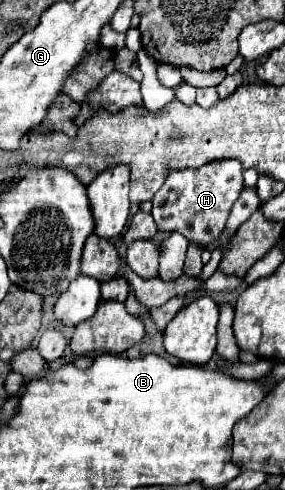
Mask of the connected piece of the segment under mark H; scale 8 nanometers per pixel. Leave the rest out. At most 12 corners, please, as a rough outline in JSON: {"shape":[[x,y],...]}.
{"shape":[[243,164],[173,170],[153,196],[159,230],[213,244]]}

